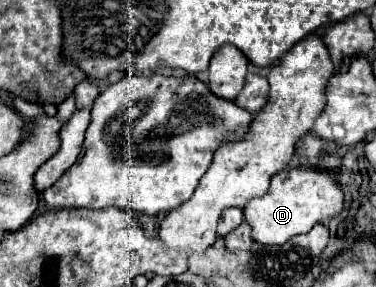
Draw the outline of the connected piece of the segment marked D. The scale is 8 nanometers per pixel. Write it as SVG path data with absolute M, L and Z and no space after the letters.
M284 169L270 181L268 191L262 197L254 197L244 205L244 221L252 227L252 241L258 245L282 245L290 237L308 233L316 223L326 217L334 217L342 211L344 193L336 183L336 177L314 173L314 169Z

